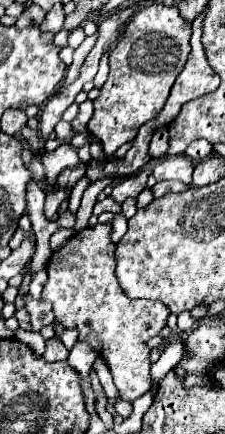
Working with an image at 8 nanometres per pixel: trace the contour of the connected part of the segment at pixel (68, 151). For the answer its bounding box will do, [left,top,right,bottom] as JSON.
[42,144,80,183]

